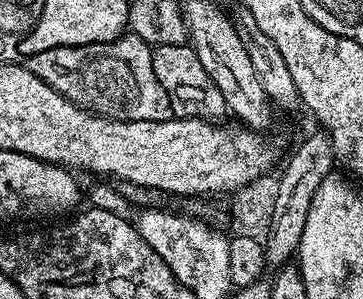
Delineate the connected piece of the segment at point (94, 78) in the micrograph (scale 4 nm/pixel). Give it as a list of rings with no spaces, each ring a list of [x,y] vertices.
[[[124,33],[111,43],[97,43],[83,47],[57,47],[39,55],[31,55],[24,66],[36,73],[52,89],[56,89],[65,99],[70,99],[77,107],[93,111],[95,115],[105,115],[108,119],[124,121],[164,121],[171,118],[170,104],[162,94],[160,81],[156,81],[156,69],[152,69],[152,47],[133,33]]]

